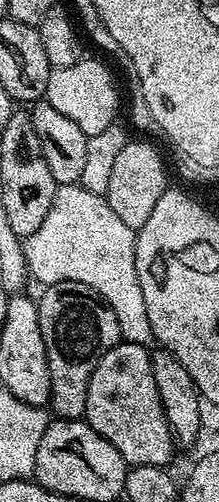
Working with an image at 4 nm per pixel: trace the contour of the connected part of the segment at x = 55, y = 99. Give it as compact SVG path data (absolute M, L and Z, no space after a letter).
M81 59L68 67L51 68L44 100L56 107L60 115L72 119L72 123L84 131L86 138L100 135L100 131L105 131L119 120L118 85L109 67L102 61Z

